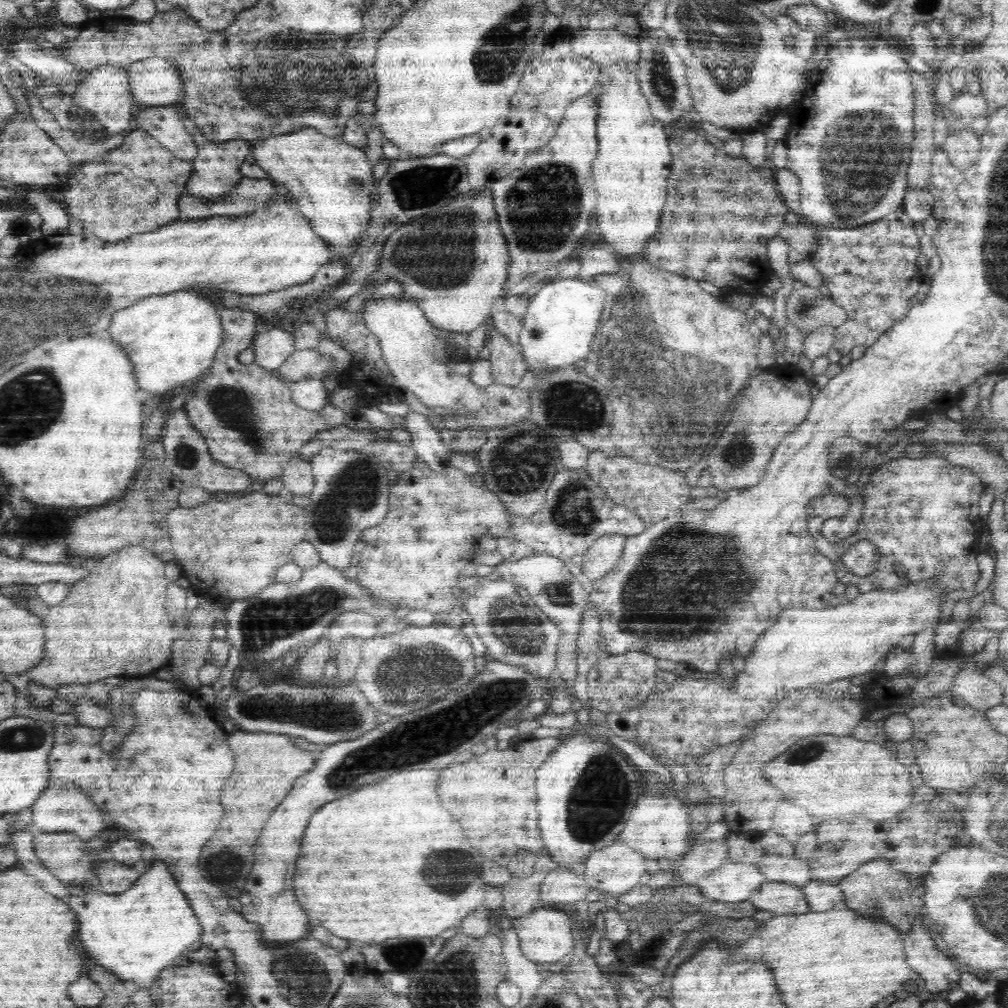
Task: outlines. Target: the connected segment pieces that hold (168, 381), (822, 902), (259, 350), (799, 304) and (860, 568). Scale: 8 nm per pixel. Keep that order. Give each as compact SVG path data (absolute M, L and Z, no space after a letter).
M172 292L148 296L136 304L116 312L108 334L118 342L136 372L139 388L160 399L162 392L170 392L186 380L204 374L215 359L223 341L224 327L218 314L220 306L201 292Z
M812 879L803 887L804 898L808 903L808 910L812 912L825 911L831 908L845 906L844 893L836 882Z
M278 326L256 334L251 347L254 352L253 364L273 372L297 349L294 335Z
M805 285L801 289L793 289L790 296L787 298L786 306L787 324L792 328L804 330L808 334L820 328L820 326L834 326L838 328L844 326L847 322L846 311L836 304L834 299L822 295L818 288L812 288Z
M859 541L848 545L842 556L844 566L848 571L861 577L875 572L879 559L880 554L877 552L876 545L869 541Z

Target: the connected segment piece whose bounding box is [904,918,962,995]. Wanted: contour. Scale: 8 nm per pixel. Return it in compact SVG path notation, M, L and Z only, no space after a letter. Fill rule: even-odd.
M922 918L913 922L904 942L904 950L910 968L920 974L925 982L925 990L930 993L939 995L948 990L952 982L960 980L962 971L958 970L950 957L936 948Z

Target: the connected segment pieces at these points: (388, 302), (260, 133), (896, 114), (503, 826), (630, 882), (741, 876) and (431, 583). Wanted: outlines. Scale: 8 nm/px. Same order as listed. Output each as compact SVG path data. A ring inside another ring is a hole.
M395 297L370 299L361 310L366 327L379 340L390 376L398 390L410 390L428 408L442 407L452 414L473 415L468 428L476 426L489 431L519 423L530 416L532 403L526 389L497 384L478 388L470 373L479 353L468 343L468 334L435 328L414 300Z
M256 4L256 8L240 12L234 24L222 32L200 28L189 16L180 14L183 12L179 8L158 12L148 22L138 21L124 32L102 31L96 24L87 24L79 27L76 39L68 40L64 48L55 48L54 52L57 57L64 55L66 61L83 73L105 65L127 69L134 62L153 57L172 61L183 81L181 103L186 116L215 143L234 139L262 140L302 128L316 129L334 139L343 134L360 100L376 98L379 88L362 86L358 66L338 66L338 56L314 56L314 48L304 48L304 54L270 56L270 60L266 54L248 54L256 42L272 34L270 24L276 12L268 4ZM254 62L266 62L258 66L272 72L254 72L254 68L258 68Z
M848 39L840 40L830 46L825 60L822 60L820 66L814 70L814 77L810 82L810 88L806 90L800 106L802 106L802 118L792 118L791 124L794 126L792 132L798 130L798 134L788 134L786 144L788 144L788 162L786 168L792 170L796 176L800 176L802 182L802 204L808 204L808 222L816 224L826 224L832 228L854 228L883 219L886 214L894 212L900 204L903 204L903 198L907 192L908 176L906 174L910 157L912 141L914 138L914 103L912 79L910 79L910 69L908 62L902 57L902 52L897 46L905 45L906 42L900 43L898 40L881 40L875 39L876 42L866 42L866 39Z
M560 737L522 739L506 750L490 749L468 762L453 762L440 772L438 796L444 808L462 824L470 844L486 858L507 866L522 848L536 856L545 852L538 830L535 772L560 744Z
M617 839L610 846L591 852L591 855L585 860L584 879L594 890L602 890L607 895L620 897L622 894L629 892L634 886L638 885L642 876L648 873L648 864L642 853L636 852L632 847L626 846L624 842Z
M727 861L701 878L696 885L704 897L720 902L740 902L764 884L764 873L756 863Z
M417 458L409 471L399 473L397 479L389 486L389 511L381 524L366 528L360 541L366 543L362 553L356 559L360 568L356 581L370 597L386 603L406 608L428 608L428 600L434 596L444 596L454 588L461 576L469 570L454 568L456 560L470 560L477 551L477 542L482 536L491 535L496 538L506 533L513 520L512 512L508 511L496 494L485 484L474 486L472 475L448 465L443 471L434 471ZM394 548L402 548L410 552L408 556L400 556L400 552L392 552Z

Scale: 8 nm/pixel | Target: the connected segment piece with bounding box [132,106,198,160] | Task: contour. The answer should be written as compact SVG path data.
M171 106L139 108L133 128L142 129L182 160L193 160L198 154L196 143L186 131L183 120Z

